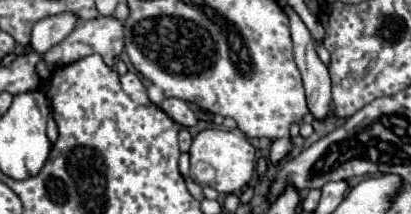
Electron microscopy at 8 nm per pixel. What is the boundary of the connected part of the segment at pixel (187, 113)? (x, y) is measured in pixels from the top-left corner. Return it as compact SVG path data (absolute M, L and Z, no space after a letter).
M165 98L165 100L161 102L161 108L163 108L175 122L183 124L185 128L197 124L195 114L193 114L193 110L187 106L185 100L179 100L179 98Z

